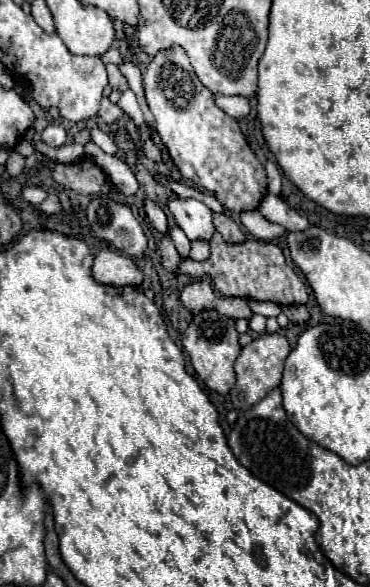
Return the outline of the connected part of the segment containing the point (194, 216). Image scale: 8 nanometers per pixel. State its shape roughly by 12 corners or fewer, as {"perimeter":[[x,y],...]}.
{"perimeter":[[175,196],[169,210],[189,240],[213,236],[213,212]]}

